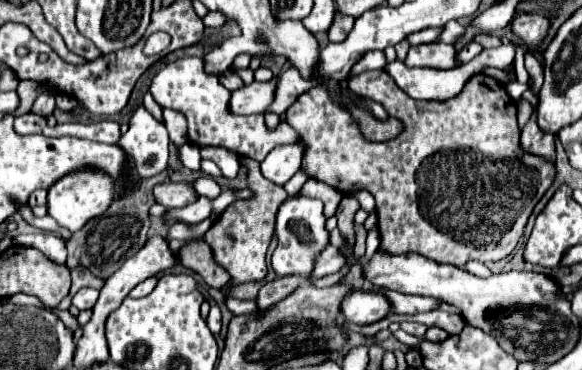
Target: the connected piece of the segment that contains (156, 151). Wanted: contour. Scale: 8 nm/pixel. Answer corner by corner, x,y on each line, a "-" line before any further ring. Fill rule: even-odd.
144,107
130,117
128,131
120,137
118,147
132,155
134,169
142,179
162,173
168,165
168,131

